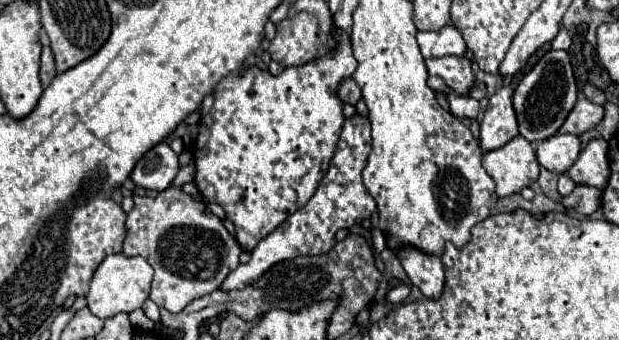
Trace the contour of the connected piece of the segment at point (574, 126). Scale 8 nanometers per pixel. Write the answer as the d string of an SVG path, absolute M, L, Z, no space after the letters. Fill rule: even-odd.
M581 99L575 103L575 109L571 109L571 113L567 115L567 121L561 125L559 133L581 135L581 133L593 129L601 119L603 119L603 107L595 105L587 99Z

